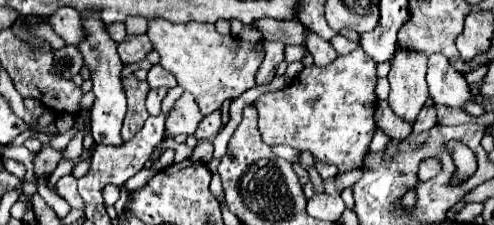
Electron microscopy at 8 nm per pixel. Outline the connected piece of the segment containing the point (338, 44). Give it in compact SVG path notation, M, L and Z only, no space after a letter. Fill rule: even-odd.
M335 36L335 38L331 38L331 44L333 44L333 48L339 52L339 54L349 54L349 52L353 52L359 44L357 42L353 42L353 40L347 40L345 36Z

